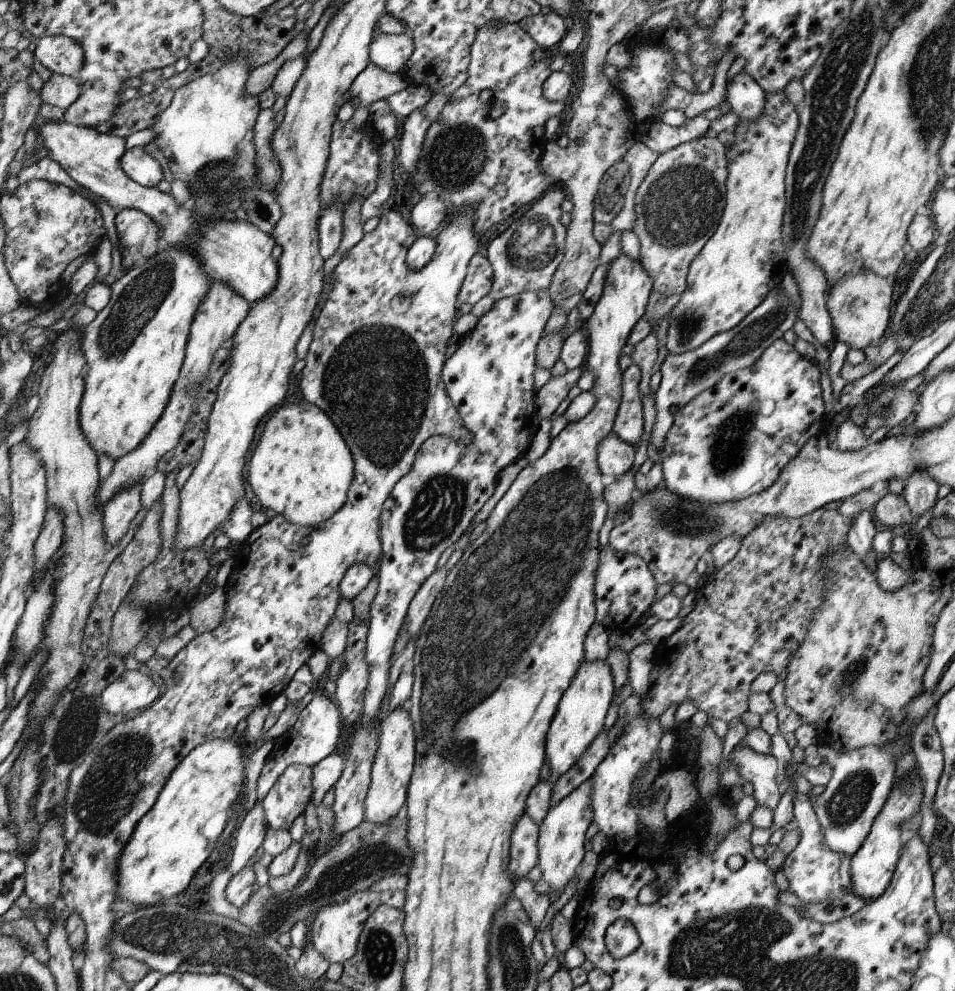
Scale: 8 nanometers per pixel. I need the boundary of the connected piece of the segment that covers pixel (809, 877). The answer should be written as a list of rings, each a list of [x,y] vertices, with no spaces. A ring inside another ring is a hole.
[[[796,793],[793,796],[793,816],[798,823],[798,828],[801,830],[801,839],[798,846],[787,855],[784,864],[781,866],[781,870],[789,880],[789,891],[797,894],[800,898],[800,902],[818,902],[824,898],[837,899],[842,895],[853,892],[852,884],[852,872],[851,864],[852,857],[842,854],[835,853],[826,843],[824,832],[820,825],[820,820],[816,813],[816,809],[812,805],[813,799],[810,799],[807,795],[802,793]]]

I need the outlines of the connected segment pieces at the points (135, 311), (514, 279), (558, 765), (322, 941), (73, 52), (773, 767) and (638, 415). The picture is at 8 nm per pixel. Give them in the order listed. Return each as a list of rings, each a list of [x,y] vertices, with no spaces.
[[[164,246],[153,257],[139,262],[140,265],[132,267],[111,284],[108,306],[97,312],[81,340],[81,351],[85,352],[88,368],[80,425],[94,450],[112,460],[121,459],[140,447],[168,406],[185,359],[191,320],[210,288],[206,282],[208,273],[197,259],[197,253],[193,252],[193,246],[190,249]]]
[[[552,189],[537,203],[524,210],[510,224],[510,227],[492,240],[488,248],[488,258],[493,268],[493,283],[490,296],[495,301],[504,297],[521,295],[524,291],[546,291],[553,282],[557,268],[564,256],[566,228],[560,222],[564,194]]]
[[[604,659],[580,663],[574,678],[560,697],[556,714],[546,735],[546,758],[552,772],[564,775],[584,756],[593,740],[602,734],[606,710],[611,707],[614,683],[610,665]]]
[[[389,889],[388,892],[382,893],[365,890],[353,894],[345,901],[323,906],[309,923],[309,940],[311,945],[323,957],[326,957],[330,964],[343,964],[343,962],[346,962],[346,959],[349,959],[356,952],[363,924],[368,920],[371,912],[382,905],[384,898],[386,900],[396,900],[396,908],[402,908],[404,906],[404,900],[406,900],[404,894],[400,892],[400,889]]]
[[[64,35],[43,36],[33,56],[53,74],[78,77],[85,66],[85,49],[77,40]]]
[[[738,743],[732,749],[730,760],[737,764],[743,782],[752,782],[757,804],[774,810],[781,800],[777,784],[782,777],[776,758],[770,753],[760,754],[748,745]]]
[[[633,362],[623,373],[621,403],[612,432],[629,445],[635,445],[643,432],[643,402],[639,389],[640,381],[640,367]]]

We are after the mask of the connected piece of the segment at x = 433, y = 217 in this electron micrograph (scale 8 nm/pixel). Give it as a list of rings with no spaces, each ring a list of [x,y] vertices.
[[[432,195],[422,197],[411,211],[411,222],[414,223],[424,235],[436,230],[450,211],[446,203]]]

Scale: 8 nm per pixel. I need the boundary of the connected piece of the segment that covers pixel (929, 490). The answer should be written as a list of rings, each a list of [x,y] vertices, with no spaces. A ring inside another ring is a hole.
[[[914,471],[906,480],[903,497],[910,507],[913,523],[937,502],[939,484],[926,471]]]

